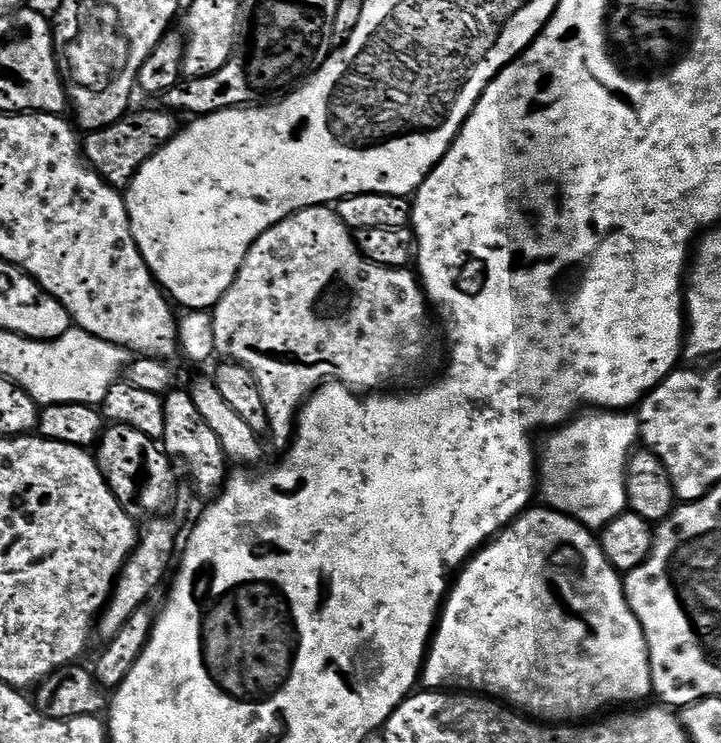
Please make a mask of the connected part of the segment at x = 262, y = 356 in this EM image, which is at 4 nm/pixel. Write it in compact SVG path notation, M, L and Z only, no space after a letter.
M332 206L307 208L278 222L278 226L270 226L270 230L266 230L266 234L262 234L262 238L258 238L258 242L250 246L250 254L246 254L246 262L242 262L242 270L238 270L230 290L226 290L226 294L216 303L216 307L211 309L214 346L217 353L225 361L241 364L252 371L258 382L258 390L262 394L262 402L265 404L270 436L273 436L281 446L291 441L296 427L296 418L300 414L300 409L304 407L305 400L322 385L335 382L344 384L361 394L372 394L377 390L391 389L388 387L398 383L399 380L410 379L423 366L424 359L428 356L428 343L432 340L428 312L430 316L430 305L424 289L420 286L417 273L408 268L378 266L367 260L356 244L353 229L344 225L342 218L338 218L335 207Z

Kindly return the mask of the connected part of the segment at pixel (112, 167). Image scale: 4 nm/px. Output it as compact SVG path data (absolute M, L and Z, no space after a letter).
M163 107L135 112L110 126L99 128L97 132L88 132L82 140L82 151L88 167L93 168L112 188L127 189L143 164L161 146L169 144L178 131L177 117Z

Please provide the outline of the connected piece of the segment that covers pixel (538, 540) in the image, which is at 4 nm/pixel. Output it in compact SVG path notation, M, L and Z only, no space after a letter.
M529 507L527 512L523 512L518 519L512 521L499 536L493 536L453 579L448 589L448 599L444 601L444 607L440 610L436 631L432 633L432 643L428 645L428 656L424 660L422 673L423 687L428 690L451 690L457 694L479 694L497 702L505 700L506 703L513 704L508 706L519 710L525 717L535 718L540 722L576 722L581 718L592 718L603 713L608 710L603 708L608 708L611 704L632 706L635 705L632 704L635 700L651 697L652 671L646 634L626 602L621 573L617 572L614 566L610 566L593 529L585 528L574 518L555 512L553 508L536 507Z

